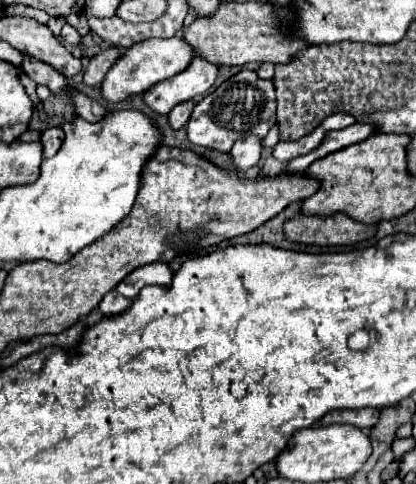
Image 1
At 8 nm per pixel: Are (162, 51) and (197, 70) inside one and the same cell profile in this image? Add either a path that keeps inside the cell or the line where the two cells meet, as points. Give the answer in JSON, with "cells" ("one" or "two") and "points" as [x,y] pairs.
{"cells":"two","points":[[161,82],[171,79],[174,75],[178,75],[178,73],[182,73],[192,62],[192,59],[195,58]]}

